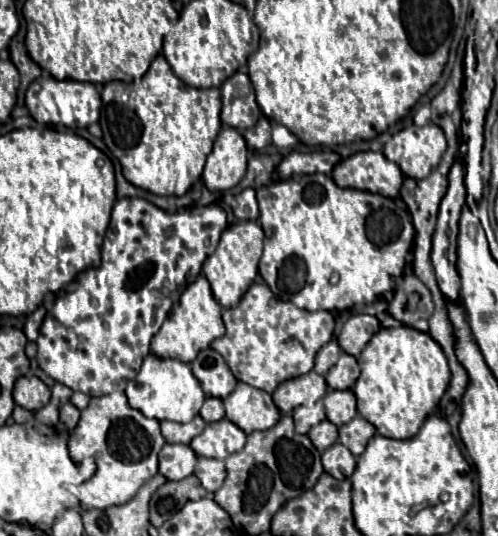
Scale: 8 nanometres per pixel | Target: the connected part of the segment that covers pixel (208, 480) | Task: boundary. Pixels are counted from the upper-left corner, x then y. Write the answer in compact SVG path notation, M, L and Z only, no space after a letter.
M198 458L194 474L200 478L202 486L208 492L216 492L222 486L224 478L226 478L226 468L224 468L222 460L216 460L216 458Z

